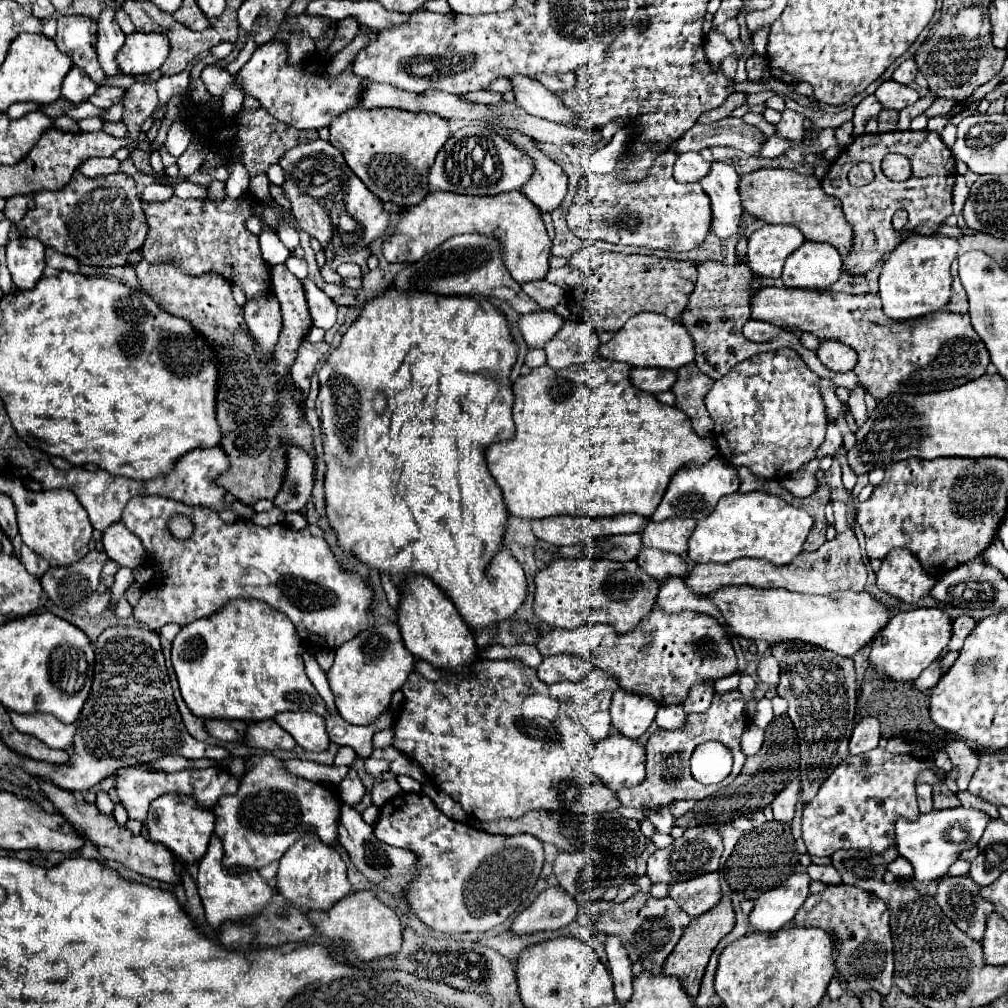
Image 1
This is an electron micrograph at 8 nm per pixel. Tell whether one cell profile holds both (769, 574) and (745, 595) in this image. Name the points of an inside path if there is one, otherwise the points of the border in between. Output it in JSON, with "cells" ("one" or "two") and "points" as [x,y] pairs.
{"cells":"two","points":[[704,596],[711,593],[711,590],[730,585],[784,588],[788,591],[816,595],[847,592]]}

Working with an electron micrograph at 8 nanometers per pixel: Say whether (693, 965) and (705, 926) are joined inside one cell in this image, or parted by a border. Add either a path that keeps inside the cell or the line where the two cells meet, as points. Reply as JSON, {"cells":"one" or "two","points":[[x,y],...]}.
{"cells":"one","points":[[695,945]]}

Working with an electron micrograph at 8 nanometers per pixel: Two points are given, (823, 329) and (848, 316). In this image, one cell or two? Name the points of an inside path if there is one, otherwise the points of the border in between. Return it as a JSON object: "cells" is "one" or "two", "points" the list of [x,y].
{"cells":"one","points":[[827,333]]}

